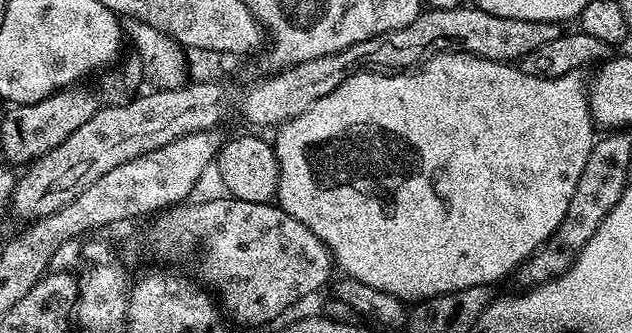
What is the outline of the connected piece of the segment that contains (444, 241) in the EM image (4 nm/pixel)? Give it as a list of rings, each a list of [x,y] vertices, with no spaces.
[[[439,52],[425,59],[413,72],[354,74],[344,80],[336,92],[328,92],[328,96],[300,112],[300,116],[289,118],[277,127],[278,135],[272,138],[278,161],[277,205],[300,220],[300,224],[307,226],[329,248],[337,269],[343,270],[341,273],[345,277],[388,292],[407,303],[414,304],[473,286],[495,284],[509,274],[511,277],[527,258],[557,234],[567,219],[576,184],[580,184],[580,172],[584,172],[584,164],[588,164],[596,141],[588,86],[578,78],[581,77],[577,73],[565,74],[562,78],[541,78],[539,74],[529,74],[509,62],[493,62],[465,52]]]

